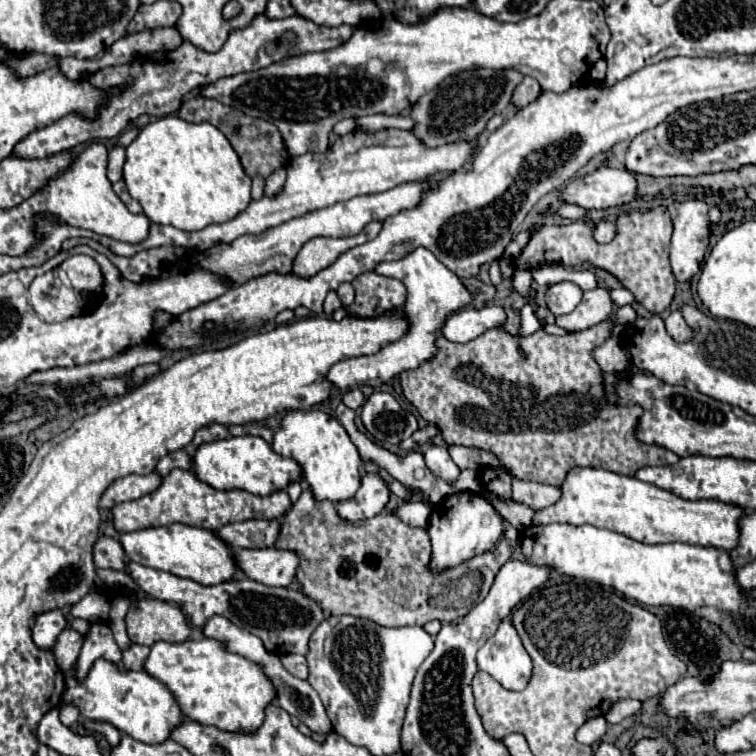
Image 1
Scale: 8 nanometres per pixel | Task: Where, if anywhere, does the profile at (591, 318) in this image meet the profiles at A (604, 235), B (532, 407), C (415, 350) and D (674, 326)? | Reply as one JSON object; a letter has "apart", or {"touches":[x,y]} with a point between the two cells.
{"A":"apart","B":{"touches":[590,327]},"C":"apart","D":"apart"}

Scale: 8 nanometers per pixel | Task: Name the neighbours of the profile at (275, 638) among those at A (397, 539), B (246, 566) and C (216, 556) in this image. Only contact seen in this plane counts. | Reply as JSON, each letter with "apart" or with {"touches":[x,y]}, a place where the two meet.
{"A":{"touches":[314,600]},"B":{"touches":[261,583]},"C":{"touches":[179,575]}}

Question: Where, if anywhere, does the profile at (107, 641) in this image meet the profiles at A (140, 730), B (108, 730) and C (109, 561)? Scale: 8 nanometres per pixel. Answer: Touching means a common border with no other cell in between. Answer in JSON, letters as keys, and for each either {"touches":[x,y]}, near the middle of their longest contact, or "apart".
{"A":{"touches":[91,666]},"B":"apart","C":"apart"}

